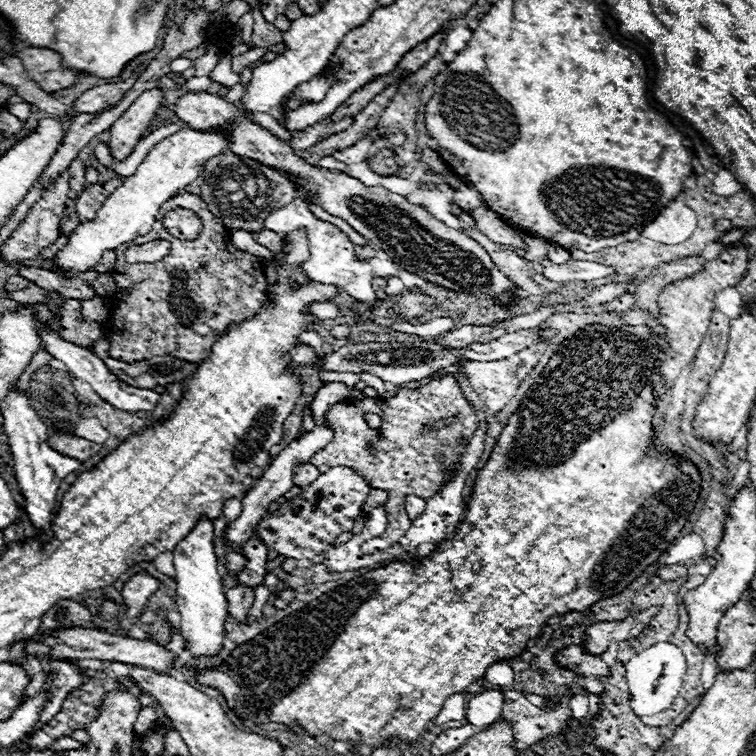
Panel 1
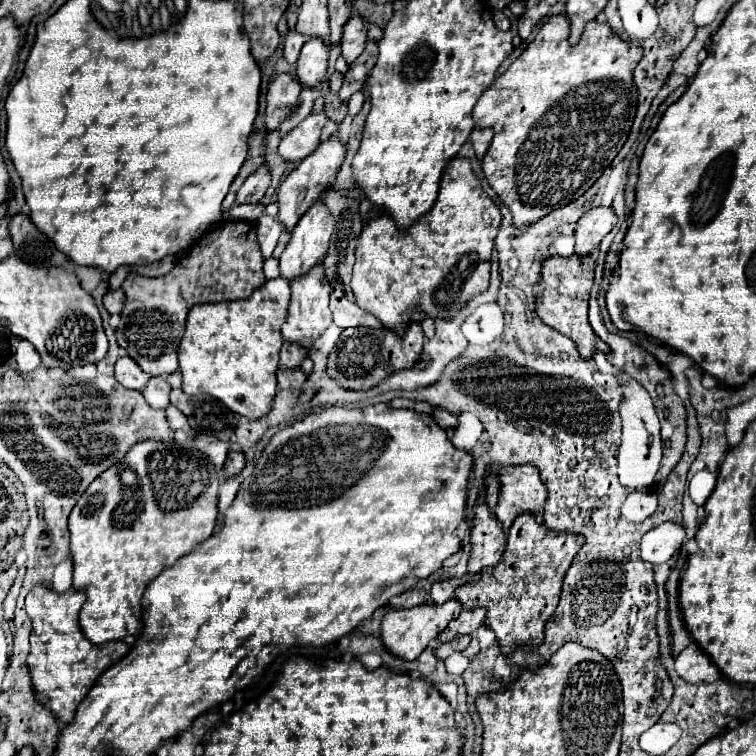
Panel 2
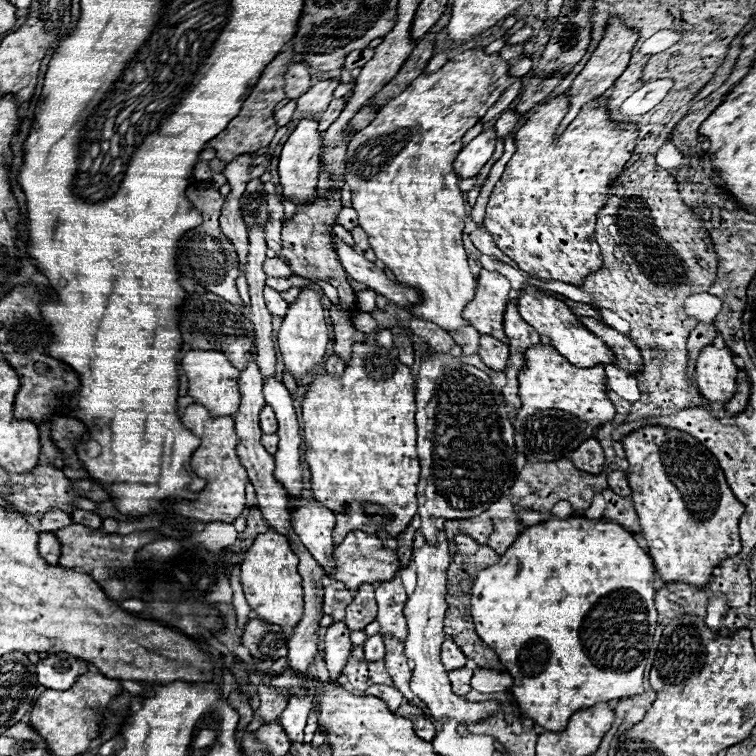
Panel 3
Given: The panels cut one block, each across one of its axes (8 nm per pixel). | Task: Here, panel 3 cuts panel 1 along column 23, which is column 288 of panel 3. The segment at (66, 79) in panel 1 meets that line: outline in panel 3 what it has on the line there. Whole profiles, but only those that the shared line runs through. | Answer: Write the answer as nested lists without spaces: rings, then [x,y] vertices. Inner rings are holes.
[[[286,50],[286,52],[280,52],[262,72],[258,84],[254,86],[252,94],[248,96],[248,100],[242,104],[242,110],[240,114],[228,124],[228,128],[224,132],[220,132],[216,138],[212,138],[206,148],[214,148],[216,150],[216,158],[224,160],[224,162],[230,162],[242,154],[250,154],[250,152],[256,152],[264,146],[270,144],[270,140],[274,138],[278,126],[274,122],[274,108],[280,100],[286,98],[284,94],[284,68],[294,60],[294,52],[292,50]]]

